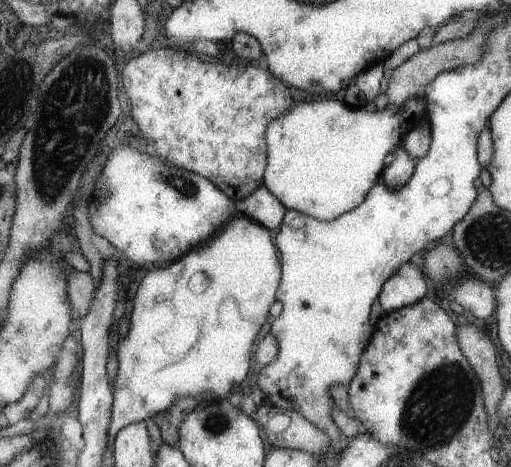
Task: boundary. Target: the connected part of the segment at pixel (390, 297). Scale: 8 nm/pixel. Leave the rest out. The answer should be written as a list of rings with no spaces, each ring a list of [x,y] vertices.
[[[404,263],[383,284],[378,302],[383,312],[387,313],[415,303],[422,299],[424,294],[426,294],[426,284],[422,272],[413,263]]]

